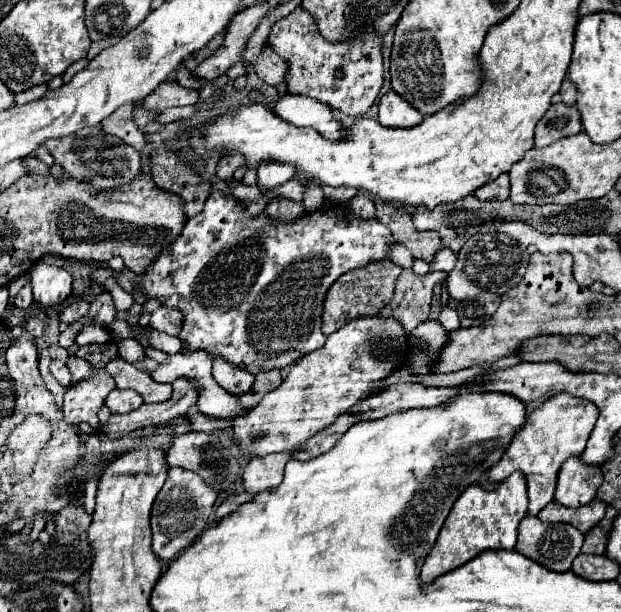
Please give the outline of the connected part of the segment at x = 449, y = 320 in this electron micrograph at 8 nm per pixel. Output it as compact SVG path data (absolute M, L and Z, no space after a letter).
M446 306L446 308L442 308L440 310L440 316L438 316L438 322L448 330L448 332L452 332L452 330L456 330L456 328L460 328L460 322L458 322L458 316L456 316L456 312L454 312L454 308L450 308L450 306Z

